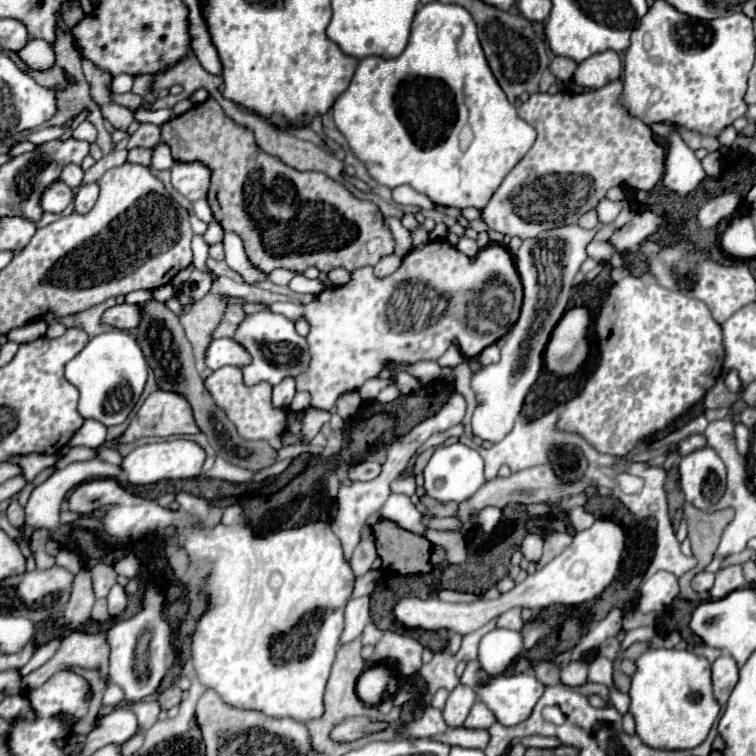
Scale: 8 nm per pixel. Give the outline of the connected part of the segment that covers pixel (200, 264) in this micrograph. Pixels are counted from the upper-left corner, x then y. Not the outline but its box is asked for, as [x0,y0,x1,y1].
[192,234,210,272]

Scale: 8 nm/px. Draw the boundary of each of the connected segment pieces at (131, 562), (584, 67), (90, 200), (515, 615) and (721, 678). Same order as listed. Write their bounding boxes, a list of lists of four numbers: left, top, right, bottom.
[[114,554,140,578],[574,50,620,88],[74,182,98,214],[498,608,522,630],[712,654,738,708]]

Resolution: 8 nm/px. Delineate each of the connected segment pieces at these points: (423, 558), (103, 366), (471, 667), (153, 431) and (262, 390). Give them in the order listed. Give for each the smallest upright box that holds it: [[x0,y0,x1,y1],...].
[[374,520,432,574],[66,330,148,426],[460,660,544,726],[104,390,200,448],[204,366,292,450]]

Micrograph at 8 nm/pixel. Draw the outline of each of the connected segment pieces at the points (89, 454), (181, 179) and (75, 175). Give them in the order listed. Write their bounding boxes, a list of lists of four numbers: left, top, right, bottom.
[[56,446,96,468],[172,162,210,202],[60,164,82,188]]

